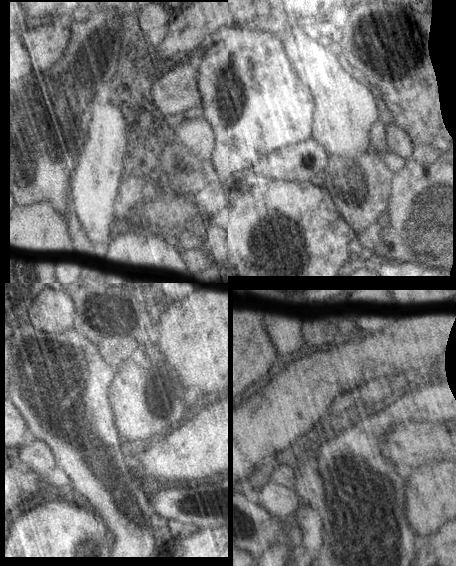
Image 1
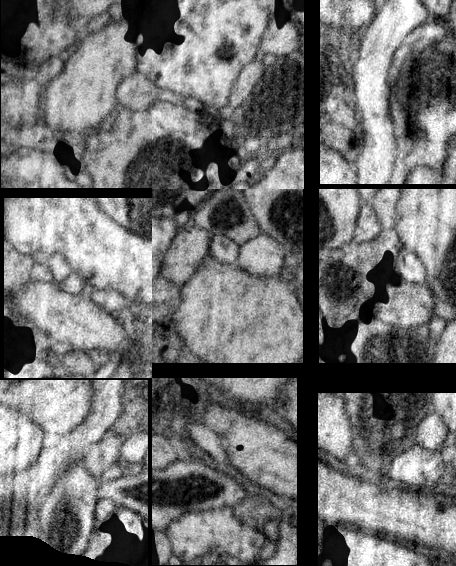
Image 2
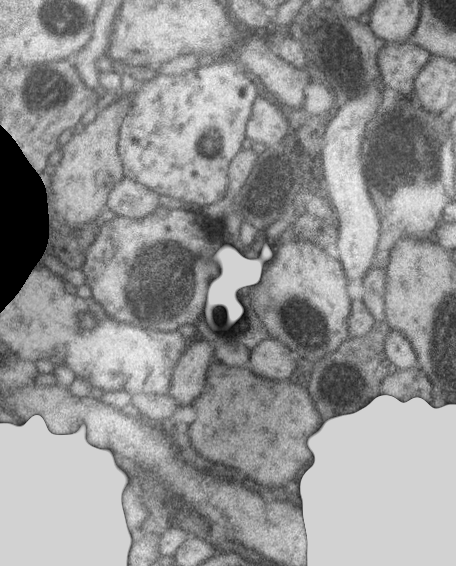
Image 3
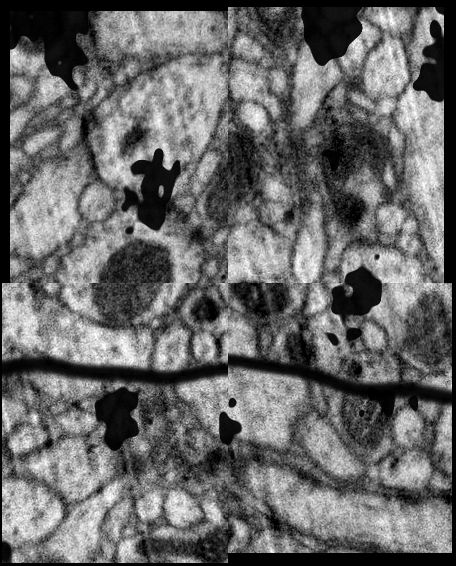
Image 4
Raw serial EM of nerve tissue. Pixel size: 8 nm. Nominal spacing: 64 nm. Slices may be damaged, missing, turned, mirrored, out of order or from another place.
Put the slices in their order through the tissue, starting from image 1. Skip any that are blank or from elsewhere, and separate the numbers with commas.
1, 3, 2, 4

